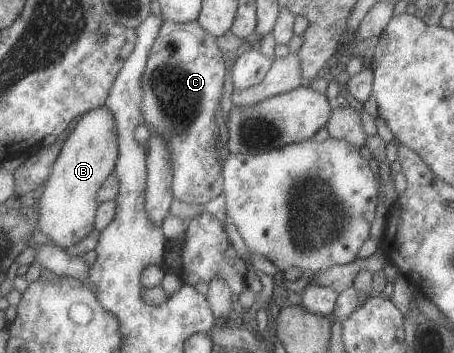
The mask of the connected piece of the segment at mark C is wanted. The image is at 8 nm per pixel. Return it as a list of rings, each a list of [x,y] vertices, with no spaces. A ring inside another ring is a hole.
[[[164,20],[142,75],[142,118],[166,140],[170,150],[174,198],[192,206],[208,203],[224,190],[216,110],[228,72],[216,39],[197,20],[180,24]]]

